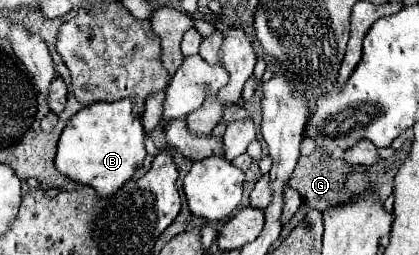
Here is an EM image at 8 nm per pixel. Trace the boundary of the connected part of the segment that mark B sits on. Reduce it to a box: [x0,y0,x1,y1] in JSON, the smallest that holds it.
[54,99,146,197]

